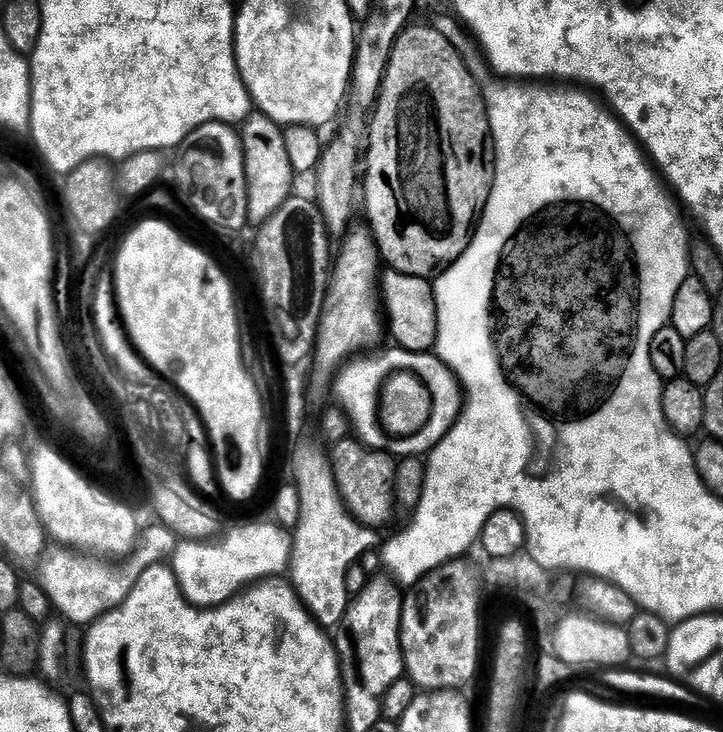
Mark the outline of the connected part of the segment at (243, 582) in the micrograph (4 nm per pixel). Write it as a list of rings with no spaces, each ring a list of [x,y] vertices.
[[[250,522],[224,532],[210,539],[179,541],[170,555],[170,567],[177,587],[193,607],[224,604],[248,585],[287,571],[292,541],[275,523]]]

